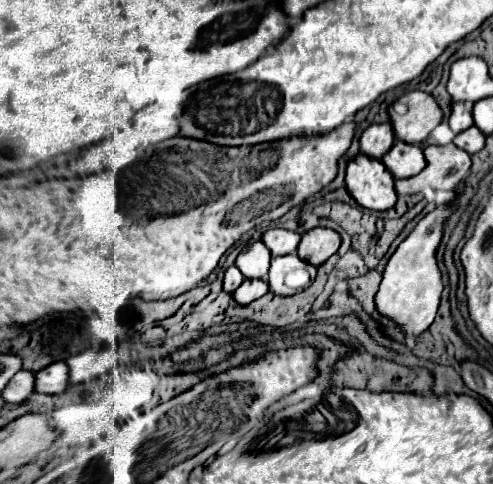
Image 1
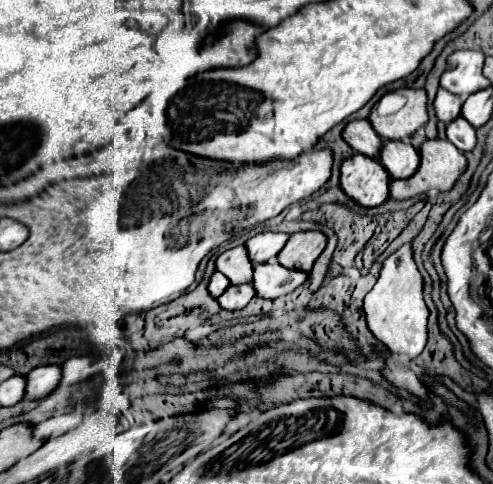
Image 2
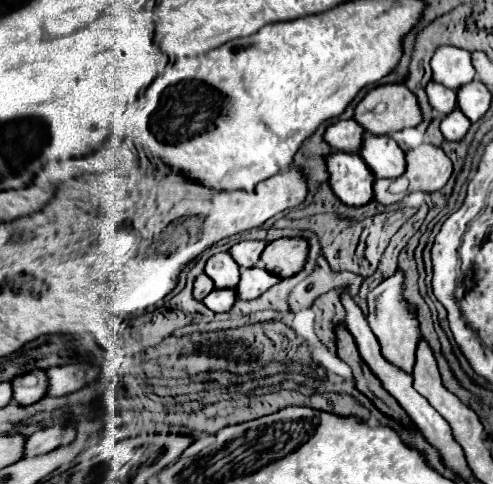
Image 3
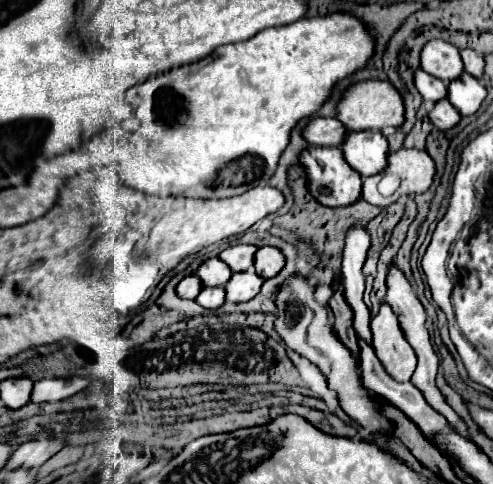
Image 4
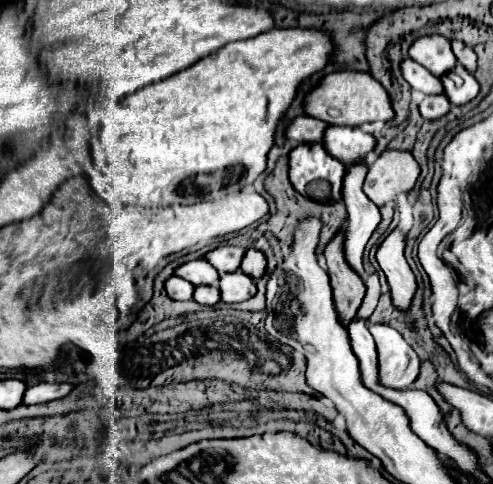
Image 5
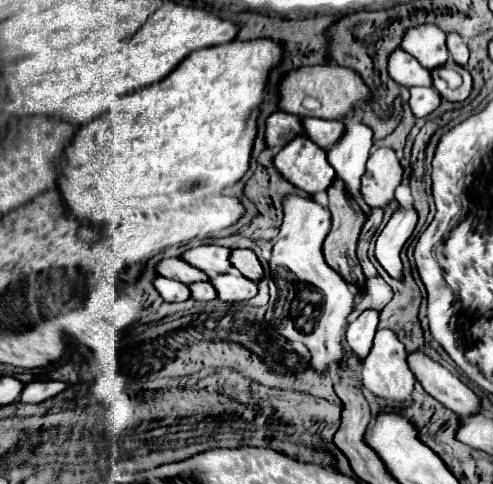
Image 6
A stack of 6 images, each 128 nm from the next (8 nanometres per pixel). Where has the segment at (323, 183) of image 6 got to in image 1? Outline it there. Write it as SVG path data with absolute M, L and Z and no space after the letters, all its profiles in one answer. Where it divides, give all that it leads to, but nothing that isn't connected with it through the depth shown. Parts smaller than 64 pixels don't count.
M358 154L354 160L350 160L348 170L346 170L346 186L348 186L350 196L368 210L390 210L396 206L398 194L394 190L394 178L380 160L374 160L374 158L362 156L362 154Z

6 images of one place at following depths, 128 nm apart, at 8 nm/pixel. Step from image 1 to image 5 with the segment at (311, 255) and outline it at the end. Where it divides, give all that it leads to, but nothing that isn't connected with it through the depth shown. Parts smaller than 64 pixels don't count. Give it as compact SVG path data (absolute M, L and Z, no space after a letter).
M250 248L250 250L246 252L246 256L244 256L244 260L242 260L240 270L242 270L244 274L248 274L248 276L252 276L252 278L256 278L256 280L258 280L258 278L262 278L262 276L264 276L266 266L268 266L268 262L266 262L264 252Z

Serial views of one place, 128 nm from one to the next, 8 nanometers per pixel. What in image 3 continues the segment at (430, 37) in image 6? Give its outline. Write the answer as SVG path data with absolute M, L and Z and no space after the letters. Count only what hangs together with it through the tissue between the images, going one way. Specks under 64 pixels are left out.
M440 46L430 64L434 80L454 92L460 86L472 82L476 76L476 70L472 66L472 54L456 46Z

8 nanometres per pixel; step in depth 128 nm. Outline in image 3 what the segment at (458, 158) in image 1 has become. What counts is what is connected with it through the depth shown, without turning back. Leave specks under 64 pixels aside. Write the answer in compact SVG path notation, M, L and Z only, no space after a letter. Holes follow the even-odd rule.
M420 144L406 152L406 178L410 180L408 192L436 192L446 186L452 176L452 162L442 148L432 144ZM376 180L374 184L374 200L380 204L394 204L400 202L406 194L392 194L390 192L390 180Z

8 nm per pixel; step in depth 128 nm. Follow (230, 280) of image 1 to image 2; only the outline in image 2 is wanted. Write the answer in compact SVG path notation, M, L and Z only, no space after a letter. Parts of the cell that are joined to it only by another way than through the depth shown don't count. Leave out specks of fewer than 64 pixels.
M214 272L208 290L210 290L212 296L220 296L220 292L224 292L228 286L230 286L230 284L228 284L228 278L226 278L222 272Z

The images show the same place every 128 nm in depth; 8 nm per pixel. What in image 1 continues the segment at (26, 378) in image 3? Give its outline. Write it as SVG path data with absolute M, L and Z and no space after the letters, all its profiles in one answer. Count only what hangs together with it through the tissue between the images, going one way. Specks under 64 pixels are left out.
M54 362L44 370L36 372L36 392L40 394L62 394L68 390L68 366L66 362Z

